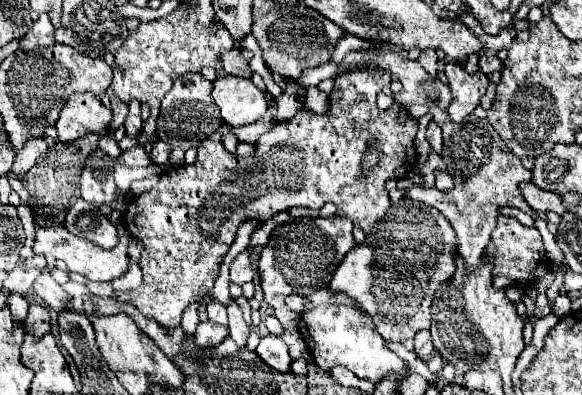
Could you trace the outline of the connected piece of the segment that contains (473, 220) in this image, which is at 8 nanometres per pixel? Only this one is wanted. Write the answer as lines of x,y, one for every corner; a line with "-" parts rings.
434,108
432,118
442,128
442,134
444,134
442,158
448,166
448,174
454,180
454,188
452,188
452,192
442,192
436,187
426,189
413,185
404,196
410,197
413,201
426,202
426,204
438,208
446,216
446,220
456,230
458,254
464,260
466,268
478,268
482,264
480,256
490,242
490,232
496,226
498,206
516,206
522,212
530,214
542,236
548,259
553,264
561,266
564,255
557,246
554,235
548,230
547,223
542,221
537,213
524,202
524,198
518,190
520,182
531,181
532,172
522,166
522,162
516,154
508,152
508,146
504,144
504,140
500,140
498,132
492,128
492,124
488,124
486,118
478,118
474,114
466,116
460,124
456,124
450,120
448,112
442,108

